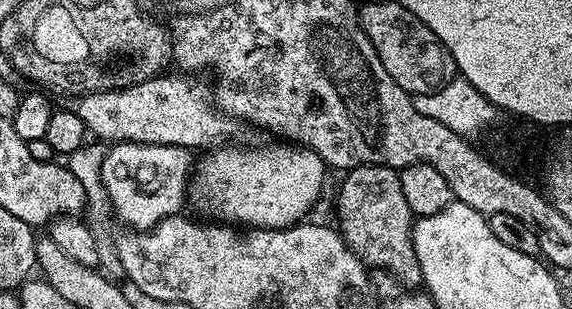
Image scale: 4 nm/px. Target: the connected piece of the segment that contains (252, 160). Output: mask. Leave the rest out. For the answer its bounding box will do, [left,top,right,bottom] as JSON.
[188,146,326,228]

